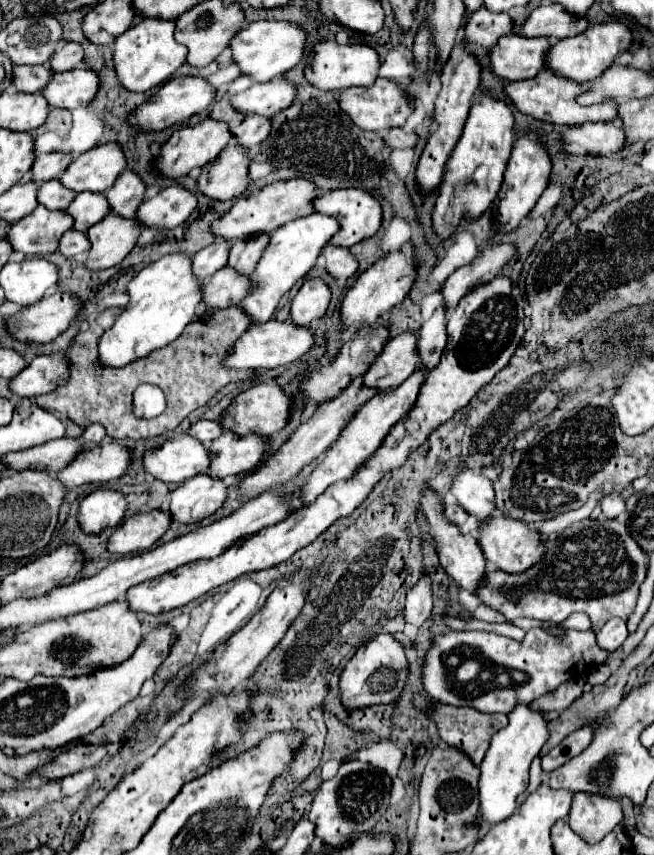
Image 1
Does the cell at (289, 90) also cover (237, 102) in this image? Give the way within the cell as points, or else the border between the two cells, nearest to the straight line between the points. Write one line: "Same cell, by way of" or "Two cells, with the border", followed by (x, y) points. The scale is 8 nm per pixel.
Same cell, by way of (244, 104)

